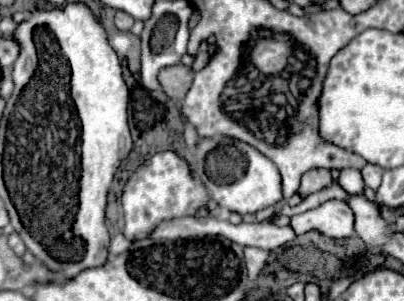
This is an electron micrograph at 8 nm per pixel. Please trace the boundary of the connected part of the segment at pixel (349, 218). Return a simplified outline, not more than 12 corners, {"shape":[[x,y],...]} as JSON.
{"shape":[[329,200],[293,216],[297,236],[317,230],[331,238],[355,234],[347,200]]}

